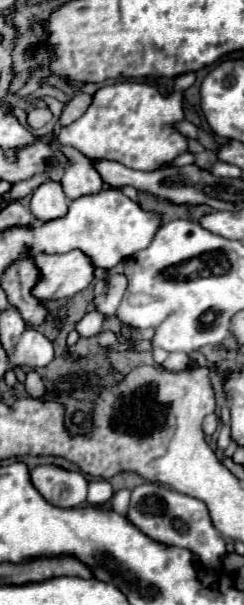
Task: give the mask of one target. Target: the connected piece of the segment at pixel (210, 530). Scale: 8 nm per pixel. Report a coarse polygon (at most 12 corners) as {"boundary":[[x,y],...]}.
{"boundary":[[159,483],[133,489],[127,519],[221,569],[225,541],[203,501]]}

